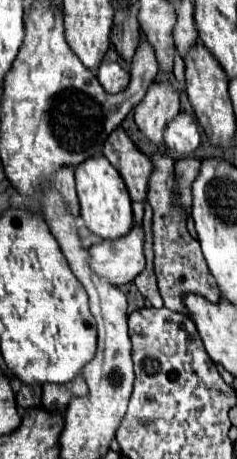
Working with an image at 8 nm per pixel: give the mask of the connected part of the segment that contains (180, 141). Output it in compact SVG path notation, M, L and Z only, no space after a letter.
M181 111L169 125L165 125L163 131L165 145L169 147L169 153L175 157L189 157L197 151L201 133L195 115Z

